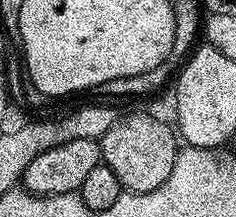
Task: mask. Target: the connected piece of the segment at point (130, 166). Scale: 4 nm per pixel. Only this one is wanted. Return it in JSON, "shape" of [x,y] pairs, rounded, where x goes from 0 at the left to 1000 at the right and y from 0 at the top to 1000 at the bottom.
{"shape":[[[542,530],[530,548],[525,535],[496,544],[492,571],[415,645],[428,737],[483,793],[483,816],[500,816],[530,885],[636,889],[720,816],[754,691],[754,622],[716,585],[644,530]]]}

